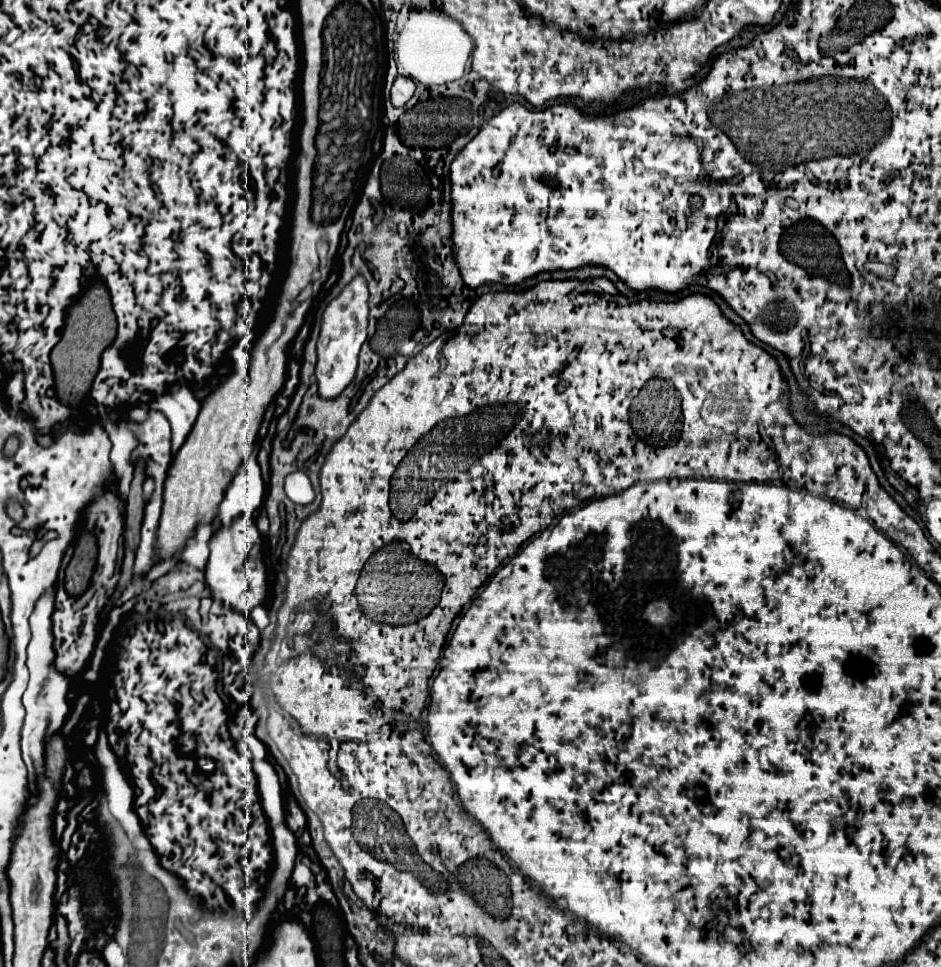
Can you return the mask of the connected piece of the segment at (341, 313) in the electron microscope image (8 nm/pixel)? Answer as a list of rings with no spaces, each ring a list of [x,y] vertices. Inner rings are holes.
[[[355,276],[343,292],[329,302],[329,306],[323,312],[323,324],[321,324],[321,334],[317,340],[317,386],[319,386],[319,396],[325,400],[337,398],[355,378],[357,374],[357,358],[363,342],[367,340],[367,284],[363,276]]]

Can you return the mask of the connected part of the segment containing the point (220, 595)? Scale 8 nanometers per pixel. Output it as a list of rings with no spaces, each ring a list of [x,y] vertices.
[[[239,516],[233,520],[229,528],[221,528],[215,532],[215,536],[209,542],[209,562],[205,568],[205,584],[211,590],[211,596],[219,600],[223,606],[241,612],[245,618],[253,616],[253,608],[261,606],[265,602],[267,594],[267,576],[265,570],[257,570],[249,564],[253,548],[261,546],[261,534],[257,532],[257,526],[253,520],[247,520],[247,516]]]

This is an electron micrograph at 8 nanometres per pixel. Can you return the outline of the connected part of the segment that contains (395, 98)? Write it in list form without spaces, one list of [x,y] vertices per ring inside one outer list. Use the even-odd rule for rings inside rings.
[[[399,76],[391,88],[391,104],[393,106],[403,106],[407,104],[407,100],[413,96],[415,92],[415,84],[411,78],[405,78],[405,76]]]

